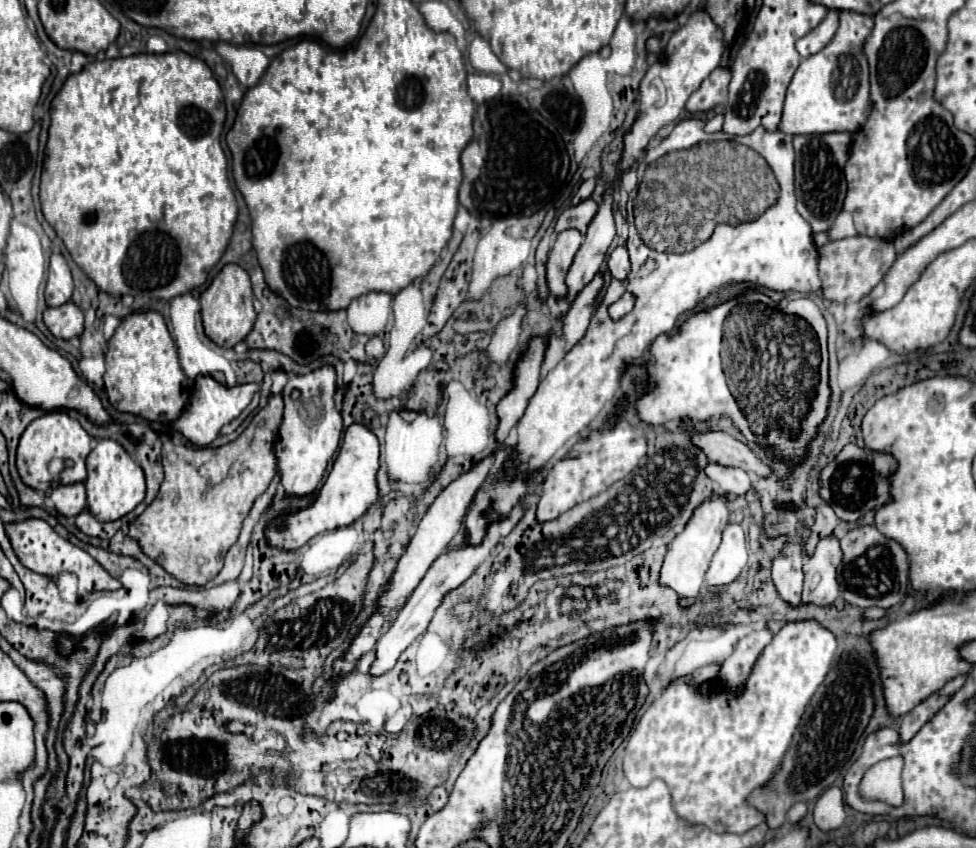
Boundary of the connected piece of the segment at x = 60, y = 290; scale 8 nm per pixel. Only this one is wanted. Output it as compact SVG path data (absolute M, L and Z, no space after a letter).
M54 250L50 256L50 270L46 282L46 304L48 306L62 306L72 296L72 274L64 260L64 256Z

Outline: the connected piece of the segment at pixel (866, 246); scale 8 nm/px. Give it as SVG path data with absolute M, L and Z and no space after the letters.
M844 238L828 242L818 250L818 274L822 280L822 296L832 302L858 302L864 294L868 294L890 270L890 266L896 260L896 252L890 240L882 238Z

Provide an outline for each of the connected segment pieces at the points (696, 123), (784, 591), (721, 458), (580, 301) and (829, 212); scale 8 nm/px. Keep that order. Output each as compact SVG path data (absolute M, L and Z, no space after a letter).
M688 118L676 124L676 128L670 132L670 136L666 140L662 140L662 144L658 144L656 148L648 148L644 162L649 164L654 162L656 158L674 152L677 150L686 150L698 144L698 142L712 142L725 140L725 132L706 134L704 132L704 122L698 118Z
M786 544L772 564L772 582L782 600L792 608L798 608L800 604L802 578L802 548L798 544Z
M690 418L680 420L680 430L684 430L690 436L690 442L696 448L702 448L706 456L722 466L738 466L746 472L758 474L758 476L768 476L770 468L758 460L758 456L740 440L734 436L722 432L722 430L696 430L694 422Z
M596 274L596 278L576 296L568 314L564 316L564 326L562 326L564 332L560 334L560 338L564 340L566 352L586 334L588 322L594 312L594 300L596 300L596 294L600 292L600 288L602 288L602 276Z
M846 132L794 136L798 212L808 220L814 232L826 232L834 224L834 218L838 216L838 212L842 210L842 202L846 196L844 164L848 160L850 142L852 142L852 136Z

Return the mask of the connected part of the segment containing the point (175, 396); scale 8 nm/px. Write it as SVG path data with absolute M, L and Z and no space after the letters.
M132 312L120 322L108 340L104 386L110 404L120 412L138 414L154 422L174 422L182 414L190 398L188 378L180 368L176 344L158 312Z

